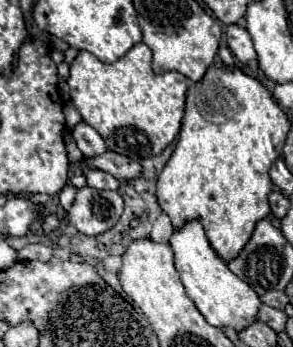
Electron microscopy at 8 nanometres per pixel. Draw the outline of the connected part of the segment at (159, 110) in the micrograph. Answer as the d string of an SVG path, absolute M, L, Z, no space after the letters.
M136 43L124 57L120 57L116 63L110 63L110 65L102 63L88 51L80 51L76 59L70 63L70 77L68 77L70 95L82 119L102 135L110 151L128 155L130 159L162 153L176 139L180 131L180 121L184 115L186 77L178 71L168 71L158 75L152 71L150 63L152 63L152 51L144 43Z

